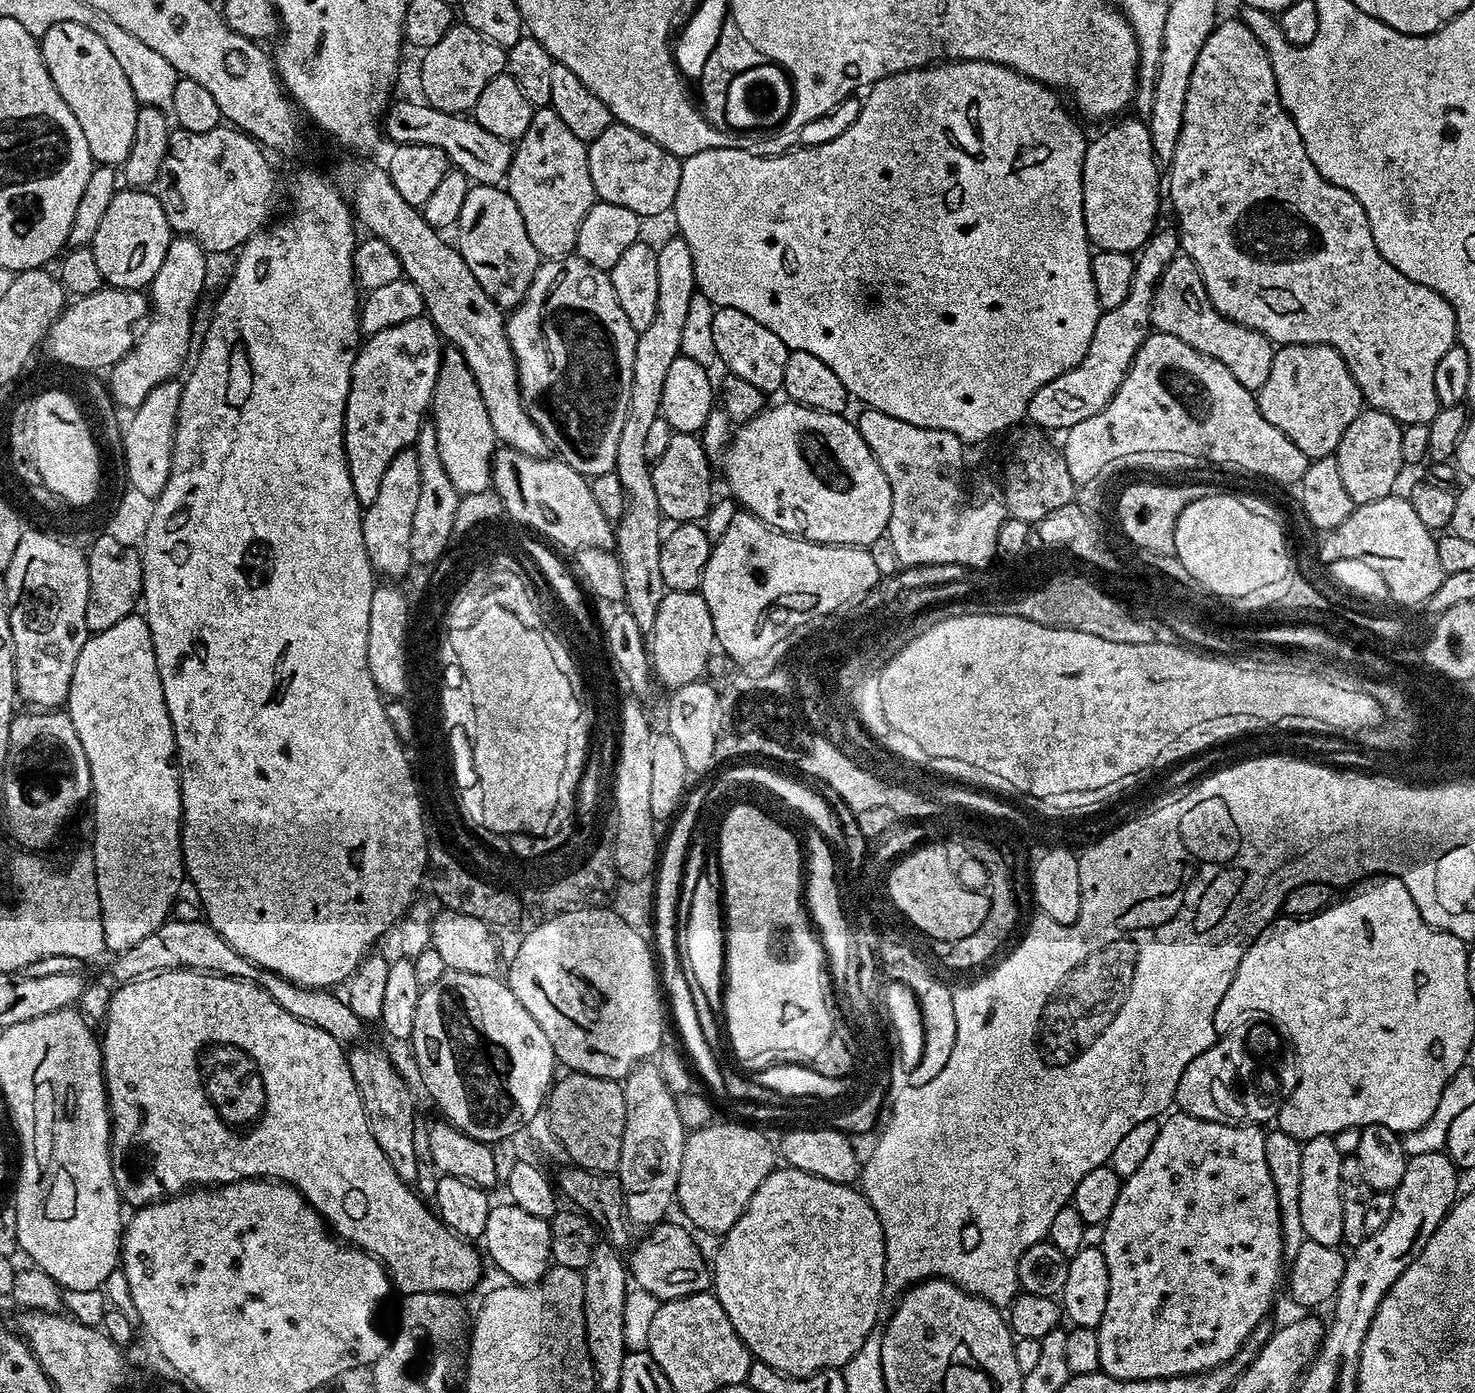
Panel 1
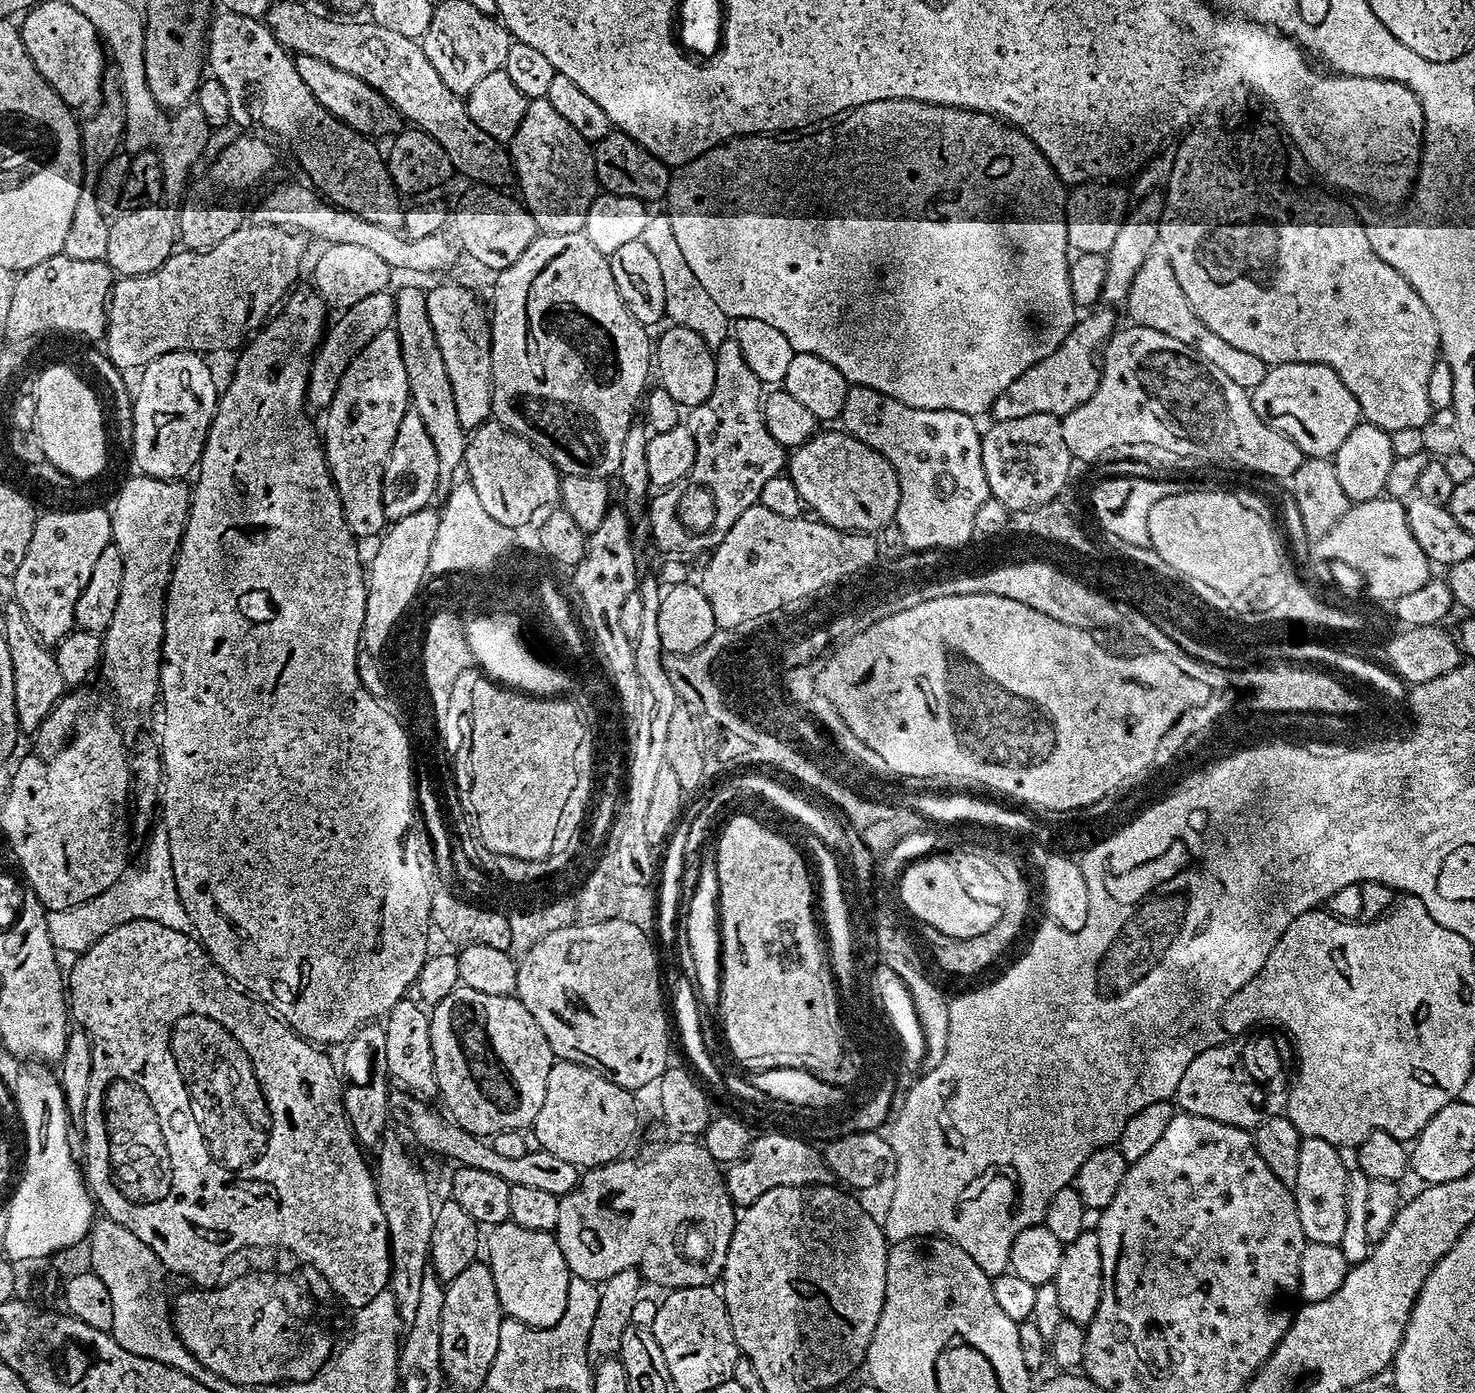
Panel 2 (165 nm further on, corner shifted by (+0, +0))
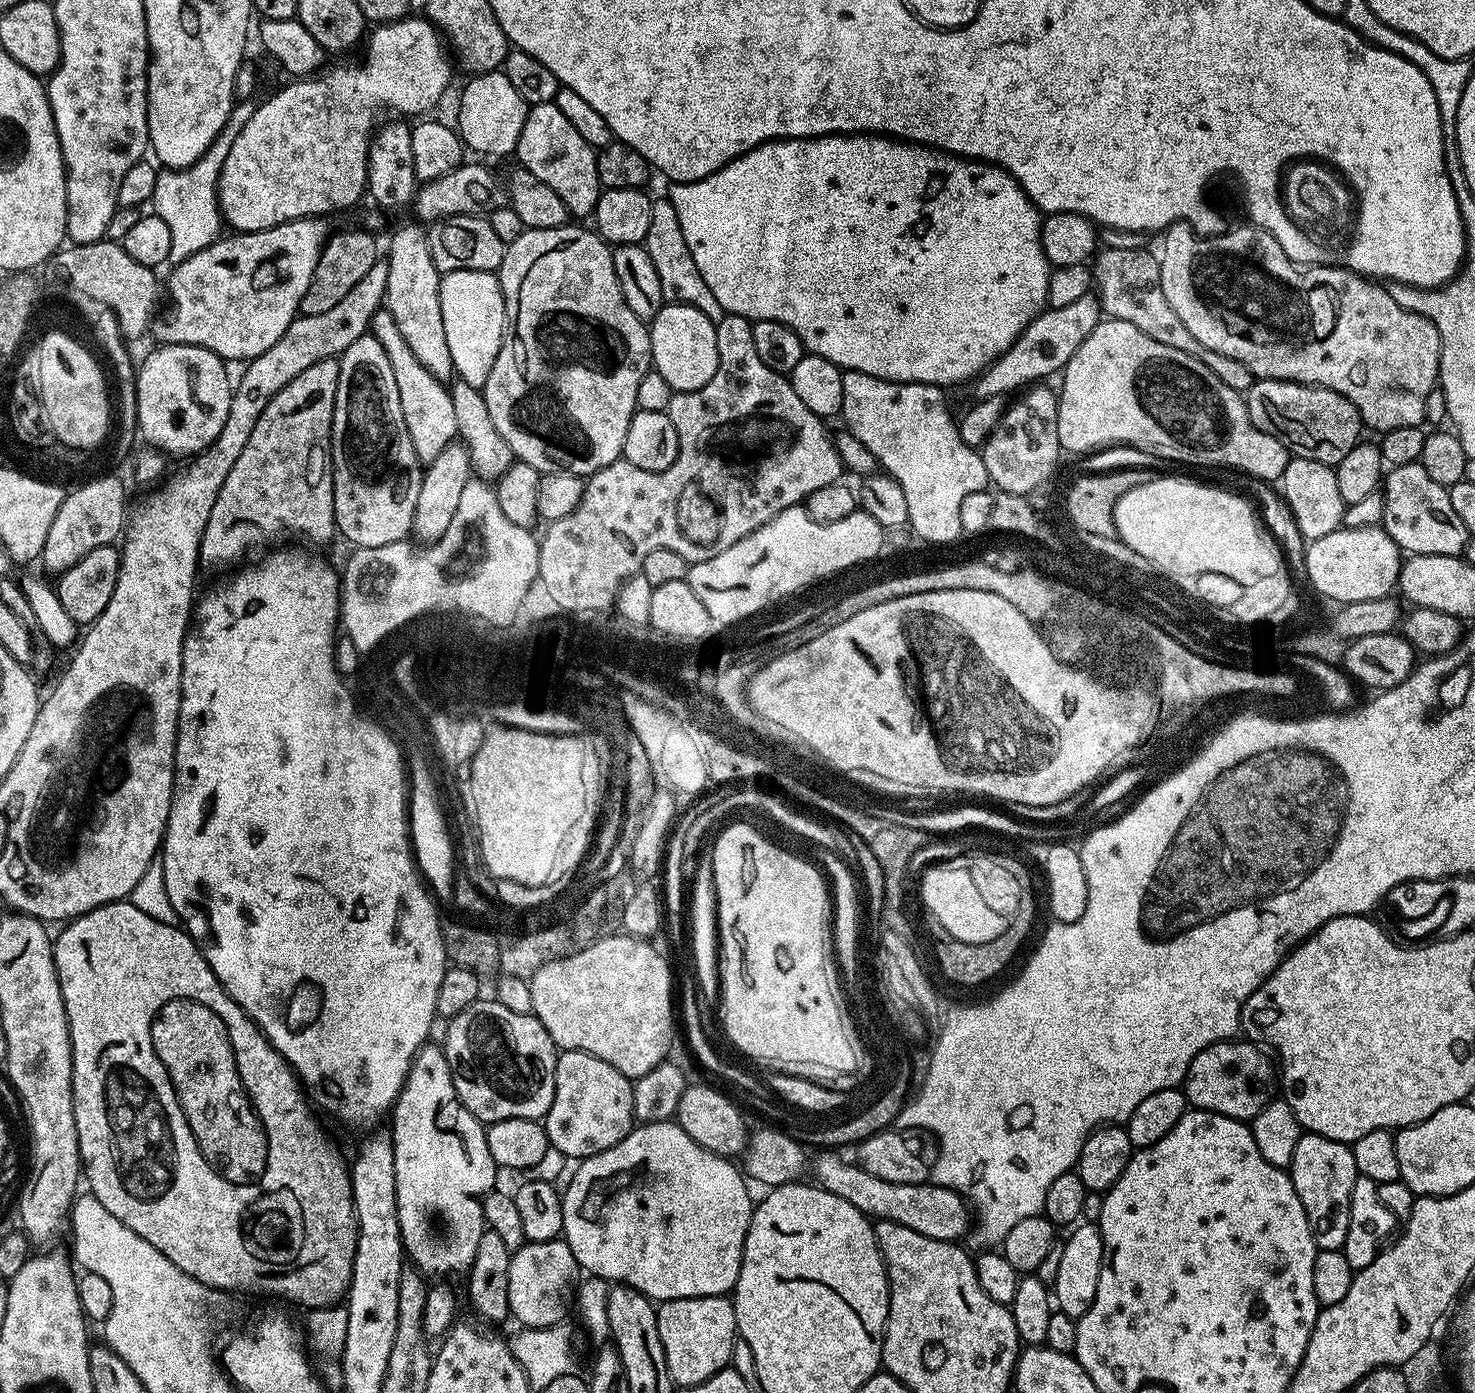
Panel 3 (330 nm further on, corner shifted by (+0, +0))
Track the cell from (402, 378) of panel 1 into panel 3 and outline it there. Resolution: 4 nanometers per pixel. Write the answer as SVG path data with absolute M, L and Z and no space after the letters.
M369 334L358 338L358 342L354 342L338 359L340 373L332 419L332 485L334 486L334 514L339 535L344 535L356 548L385 546L399 540L408 540L414 520L414 506L418 506L422 465L418 456L414 454L414 442L410 442L410 433L406 431L406 418L402 418L402 401L398 398L398 386L394 382L394 370L390 366L390 358L386 358L386 350L382 350L382 342L378 342L378 338Z

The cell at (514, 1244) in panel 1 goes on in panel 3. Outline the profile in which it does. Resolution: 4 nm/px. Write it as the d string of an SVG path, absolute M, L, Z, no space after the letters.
M562 1238L547 1240L546 1242L534 1242L529 1240L521 1248L515 1249L509 1258L509 1310L511 1319L516 1319L518 1325L527 1328L552 1328L563 1325L564 1315L574 1304L577 1295L578 1281L581 1279L582 1269L574 1258L574 1250Z

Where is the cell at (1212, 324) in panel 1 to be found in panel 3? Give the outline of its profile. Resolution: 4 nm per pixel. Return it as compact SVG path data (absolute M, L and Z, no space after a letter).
M1101 247L1094 257L1094 288L1100 297L1100 306L1105 317L1122 322L1130 322L1130 326L1138 326L1142 334L1150 334L1154 342L1162 342L1162 346L1174 346L1174 350L1182 350L1182 354L1190 354L1198 358L1226 386L1236 392L1247 393L1254 383L1254 377L1242 362L1234 362L1234 358L1226 354L1218 354L1215 350L1206 350L1186 325L1182 318L1174 314L1170 302L1162 294L1160 281L1160 261L1155 251L1147 252L1144 248L1104 248Z

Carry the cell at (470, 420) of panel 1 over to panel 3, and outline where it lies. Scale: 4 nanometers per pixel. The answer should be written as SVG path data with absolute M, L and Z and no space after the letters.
M482 270L445 272L440 277L440 297L442 327L446 330L454 373L462 382L483 389L504 341L504 295L500 277L496 272Z

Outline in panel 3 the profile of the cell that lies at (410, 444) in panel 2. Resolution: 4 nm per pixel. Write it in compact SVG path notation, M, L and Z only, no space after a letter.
M387 310L374 314L370 335L382 342L382 350L386 350L386 358L390 358L398 398L402 401L402 418L406 418L406 431L410 433L410 442L414 442L414 454L420 459L421 465L430 465L458 436L458 418L454 418L454 402L449 385L434 378L434 374L430 374L430 370L426 370L426 366L414 358L410 346L406 346L406 338L398 334L398 326L394 326L394 318Z

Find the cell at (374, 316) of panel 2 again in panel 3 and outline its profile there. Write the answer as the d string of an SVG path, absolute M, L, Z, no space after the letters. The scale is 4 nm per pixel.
M339 359L314 362L310 370L302 370L298 378L278 390L266 410L262 410L254 422L250 442L246 442L238 462L234 462L234 470L226 474L226 482L222 482L222 490L218 490L218 502L214 502L214 510L210 510L210 522L206 522L200 543L200 562L205 569L235 569L252 558L247 556L254 555L259 548L287 536L301 536L312 544L326 543L332 532L334 536L337 526L332 485L332 419L339 373Z

